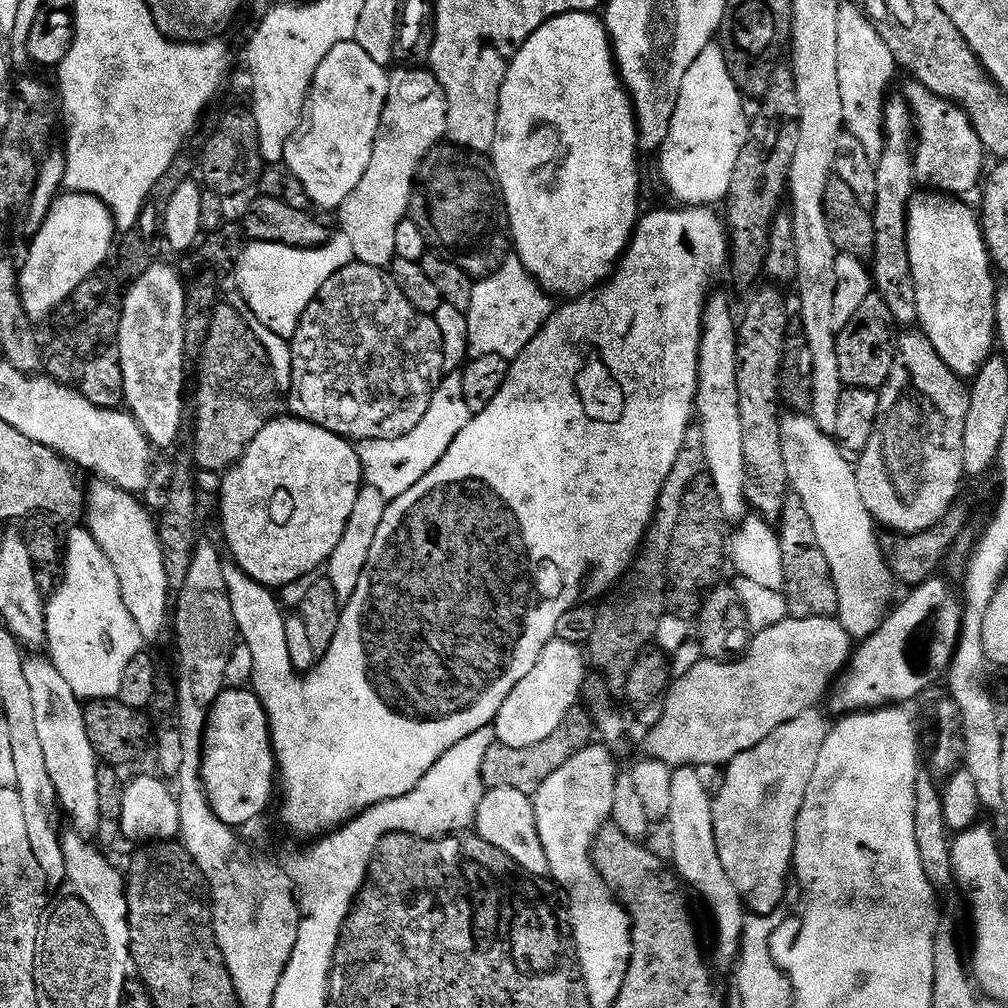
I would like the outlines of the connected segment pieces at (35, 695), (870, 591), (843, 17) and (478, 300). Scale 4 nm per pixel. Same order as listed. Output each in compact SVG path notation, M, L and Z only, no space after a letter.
M40 654L29 655L24 661L24 673L26 674L26 682L30 686L38 739L42 742L42 755L46 757L46 770L50 770L50 782L54 782L56 799L63 815L65 812L76 823L74 828L79 835L92 838L95 837L99 828L98 761L94 746L90 746L90 734L86 734L84 704L76 697L74 690L70 690L66 678L62 678L62 674L58 674L51 659L41 656Z
M781 415L780 429L788 482L791 491L802 498L802 506L810 514L817 545L828 563L828 572L832 575L834 590L838 594L836 612L840 625L853 641L865 640L874 634L874 630L878 630L890 611L894 577L884 561L881 537L876 536L878 525L870 510L866 510L866 502L862 502L862 493L858 491L853 461L844 457L839 443L821 430L812 421L811 415Z
M853 2L841 3L838 10L838 90L842 90L842 114L847 135L862 142L866 154L874 161L880 160L884 153L884 106L889 95L888 87L898 74L894 54L882 40L878 27L865 12Z
M509 258L494 274L475 281L466 315L469 357L494 354L509 362L516 359L551 318L554 300L524 269L519 258Z

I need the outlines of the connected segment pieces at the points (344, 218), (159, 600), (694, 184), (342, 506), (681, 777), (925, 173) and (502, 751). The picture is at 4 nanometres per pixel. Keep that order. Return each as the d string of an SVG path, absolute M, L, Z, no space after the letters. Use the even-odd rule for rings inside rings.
M400 66L397 67L397 72L394 71L388 77L388 93L386 94L386 102L384 103L384 109L382 110L382 118L380 119L380 125L378 126L378 134L376 135L376 141L374 142L374 154L370 154L370 166L366 166L366 174L362 174L362 182L358 182L358 186L354 186L354 190L350 190L350 198L346 198L346 202L341 204L338 209L338 228L339 231L346 238L350 238L350 246L354 246L354 257L359 263L365 264L366 266L374 266L375 268L383 268L387 269L389 265L391 265L392 261L397 259L397 254L395 250L395 238L398 231L399 224L406 219L409 215L408 207L412 204L412 187L416 184L416 175L421 175L422 165L424 163L424 159L427 158L429 152L432 151L433 148L437 147L445 139L445 132L447 131L447 98L446 94L443 92L442 86L439 84L438 78L435 77L435 74L424 66Z
M93 479L92 485L86 488L86 527L91 532L93 538L98 542L98 546L106 554L106 558L110 558L110 562L114 566L114 574L118 574L118 586L122 590L122 602L126 602L126 610L130 610L130 618L134 618L134 626L138 626L138 630L144 635L145 641L152 642L156 640L164 632L164 627L170 624L170 605L168 602L168 588L165 573L165 563L163 562L162 546L159 544L159 534L157 532L157 521L139 504L137 497L131 492L117 488L115 484L109 484L103 479Z
M710 43L698 58L694 58L694 66L686 70L678 106L674 106L668 141L658 153L660 176L672 191L676 199L673 201L684 206L716 206L727 201L724 189L744 142L744 119L741 119L735 89L724 71L723 52L719 43Z
M291 414L277 415L269 424L262 426L258 438L250 442L246 454L234 467L223 473L220 484L220 528L224 531L224 540L228 543L231 563L239 566L254 582L264 585L269 590L284 588L287 584L296 584L303 576L311 574L315 568L323 569L328 563L330 554L334 554L334 546L338 546L342 534L346 530L346 522L350 522L350 514L354 514L354 502L362 487L364 471L360 465L360 454L357 445L351 440L334 434L322 426L314 426L305 420L299 420Z
M685 766L672 773L670 814L666 821L668 832L672 835L672 860L675 871L689 889L692 888L704 899L712 920L716 923L717 965L730 965L737 959L744 932L746 907L740 900L738 891L730 884L722 870L718 848L715 846L714 819L711 813L712 799L710 789L701 785L695 767ZM692 887L692 888L691 888Z
M909 82L906 85L902 98L910 106L914 121L914 155L912 161L916 167L916 179L925 189L933 192L942 192L957 198L967 197L967 192L972 192L981 187L982 177L985 175L984 159L986 153L984 143L978 138L970 118L963 109L953 100L939 97L932 93L926 86L917 82Z
M576 710L569 712L562 724L558 726L558 730L550 734L550 738L542 738L542 742L534 746L511 748L499 742L493 744L490 750L486 750L486 756L482 762L481 774L485 785L488 788L510 786L510 790L535 793L536 788L542 786L542 782L546 782L546 778L550 778L554 770L558 770L574 753L581 752L586 747L578 713L579 711Z

